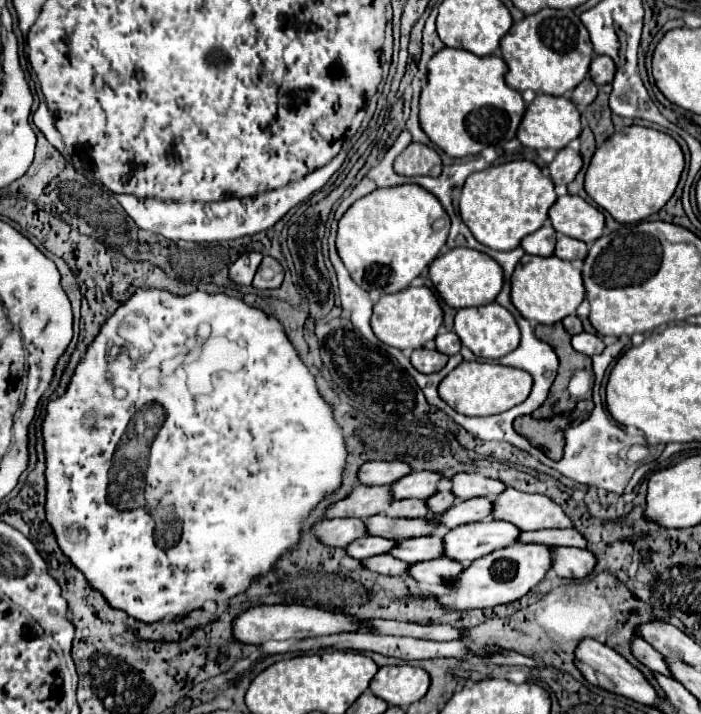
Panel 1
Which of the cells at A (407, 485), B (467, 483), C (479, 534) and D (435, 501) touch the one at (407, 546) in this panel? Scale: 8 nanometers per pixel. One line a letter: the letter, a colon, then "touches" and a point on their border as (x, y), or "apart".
A: apart
B: apart
C: touches (442, 547)
D: apart

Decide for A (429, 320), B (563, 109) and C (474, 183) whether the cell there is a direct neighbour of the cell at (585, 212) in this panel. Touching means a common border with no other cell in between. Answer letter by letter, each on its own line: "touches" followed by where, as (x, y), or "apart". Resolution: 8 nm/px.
A: apart
B: apart
C: touches (550, 207)

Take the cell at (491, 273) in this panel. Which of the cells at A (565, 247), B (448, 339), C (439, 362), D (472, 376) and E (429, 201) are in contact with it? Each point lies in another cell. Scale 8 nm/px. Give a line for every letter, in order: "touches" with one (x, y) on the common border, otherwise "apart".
A: apart
B: apart
C: apart
D: apart
E: touches (437, 256)

